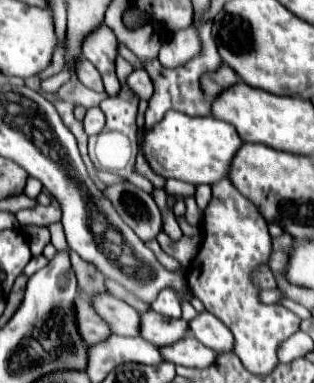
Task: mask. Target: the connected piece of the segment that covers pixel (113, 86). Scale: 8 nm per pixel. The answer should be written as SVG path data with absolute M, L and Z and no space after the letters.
M102 24L94 34L90 34L84 44L82 44L82 54L96 66L96 70L100 72L106 92L110 96L118 94L120 82L116 78L116 70L114 70L114 62L118 56L118 40L114 36L114 32Z

